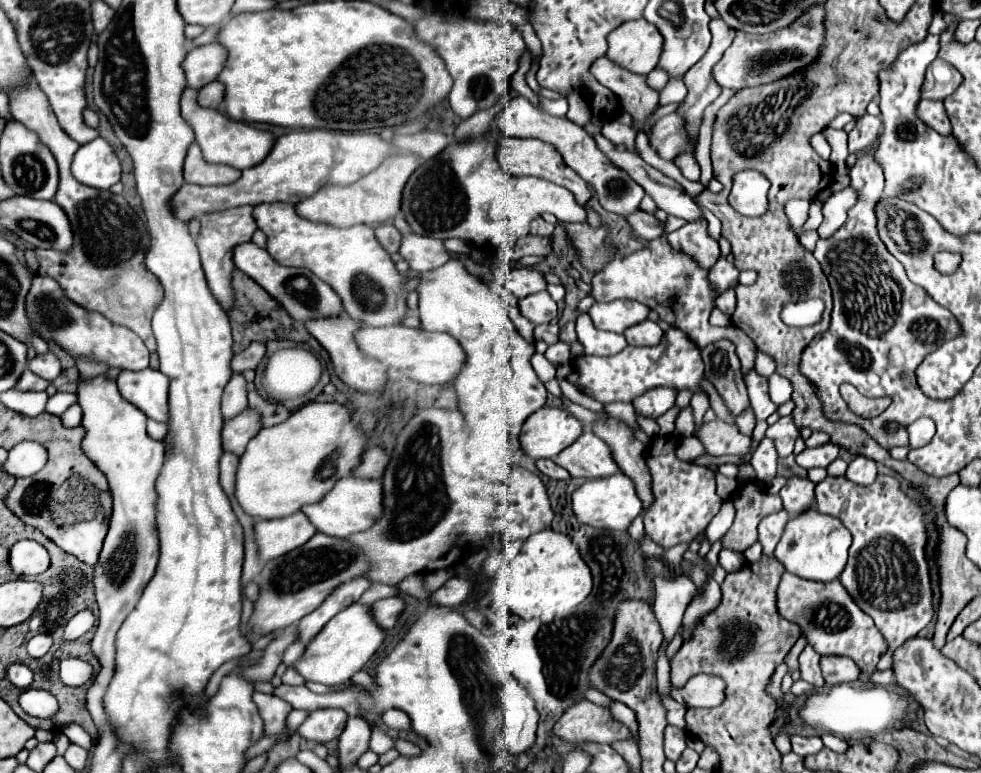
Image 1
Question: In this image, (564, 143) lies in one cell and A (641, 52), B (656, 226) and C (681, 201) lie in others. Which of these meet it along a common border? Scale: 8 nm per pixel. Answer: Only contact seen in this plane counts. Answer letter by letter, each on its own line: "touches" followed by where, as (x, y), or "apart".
A: apart
B: touches (633, 212)
C: touches (618, 165)

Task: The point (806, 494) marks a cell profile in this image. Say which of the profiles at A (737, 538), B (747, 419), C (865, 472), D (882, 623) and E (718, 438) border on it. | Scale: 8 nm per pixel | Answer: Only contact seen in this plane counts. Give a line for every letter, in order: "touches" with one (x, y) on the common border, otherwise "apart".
A: touches (780, 500)
B: apart
C: apart
D: touches (814, 495)
E: apart

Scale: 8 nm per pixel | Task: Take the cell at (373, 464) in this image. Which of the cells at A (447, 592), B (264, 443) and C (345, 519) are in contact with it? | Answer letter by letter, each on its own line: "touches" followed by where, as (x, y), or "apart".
A: apart
B: touches (359, 459)
C: touches (365, 478)

